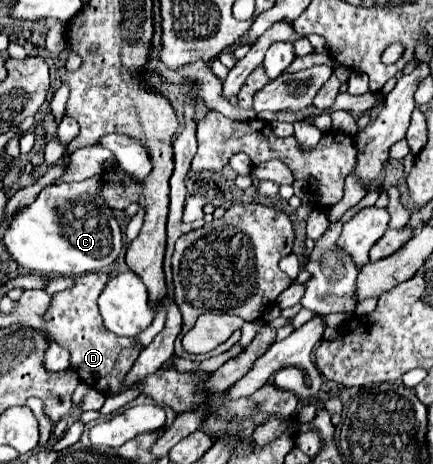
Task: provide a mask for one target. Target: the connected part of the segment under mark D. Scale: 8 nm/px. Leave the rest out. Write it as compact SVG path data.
M107 272L77 276L75 288L55 294L51 308L47 310L47 328L51 328L51 334L55 336L55 340L59 340L59 344L67 344L71 352L69 368L77 372L87 386L103 392L105 396L115 396L129 388L125 386L125 376L129 374L131 366L139 356L139 344L135 342L135 338L115 336L105 328L97 306L97 298L107 286L107 282L109 282Z

